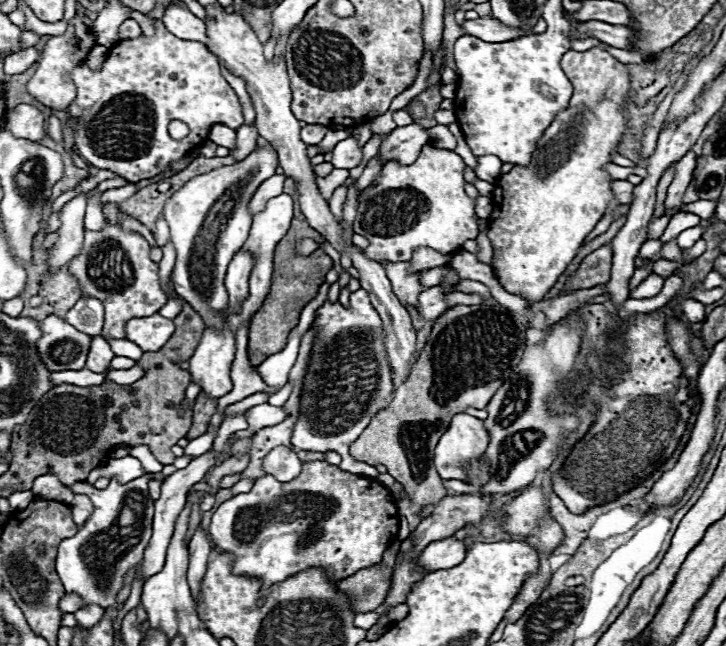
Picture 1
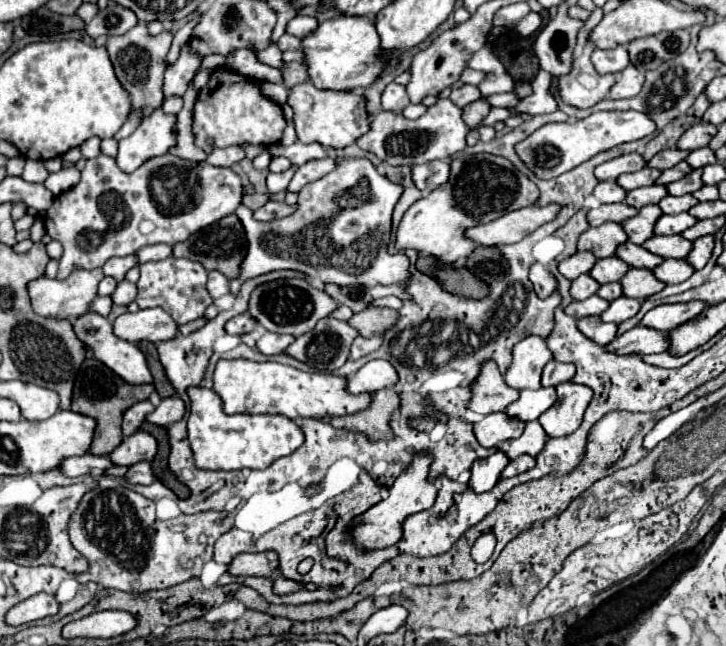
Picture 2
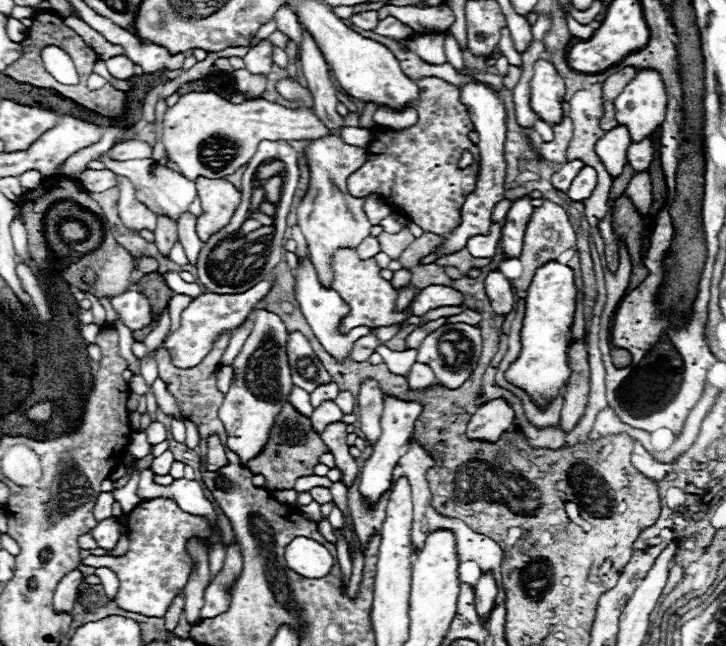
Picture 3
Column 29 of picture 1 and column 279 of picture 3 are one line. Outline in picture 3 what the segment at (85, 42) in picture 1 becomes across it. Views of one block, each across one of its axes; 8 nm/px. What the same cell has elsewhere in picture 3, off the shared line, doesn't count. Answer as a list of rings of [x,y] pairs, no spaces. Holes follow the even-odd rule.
[[[280,80],[280,82],[278,82],[278,92],[280,92],[284,98],[288,98],[288,100],[298,100],[300,104],[312,108],[312,96],[310,96],[310,92],[304,90],[304,88],[302,88],[298,82],[294,82],[294,80]]]

